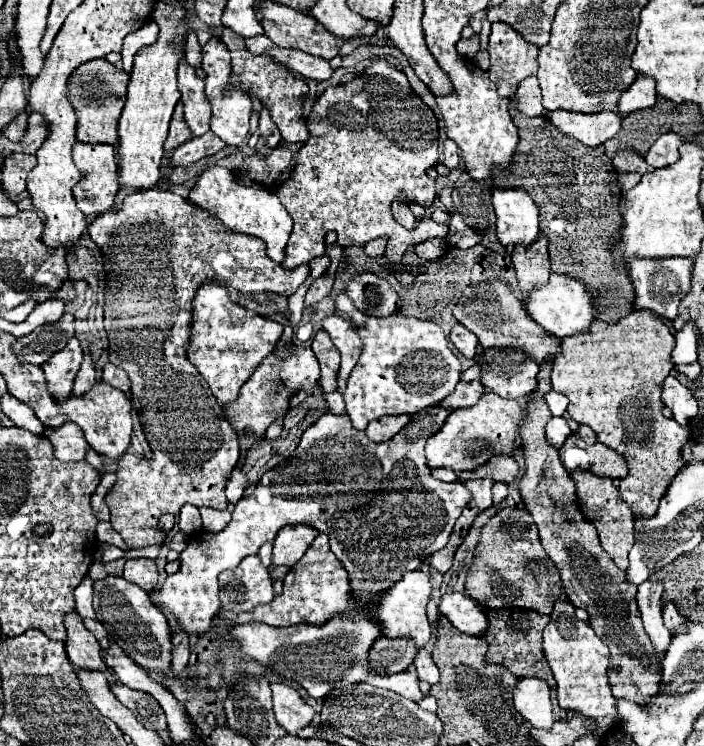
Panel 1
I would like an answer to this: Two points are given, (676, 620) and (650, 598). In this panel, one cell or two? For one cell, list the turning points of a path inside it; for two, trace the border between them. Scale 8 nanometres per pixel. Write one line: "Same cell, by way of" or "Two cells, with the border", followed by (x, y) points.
Two cells, with the border (665, 607), (662, 609), (663, 620), (665, 626), (671, 631), (672, 635)

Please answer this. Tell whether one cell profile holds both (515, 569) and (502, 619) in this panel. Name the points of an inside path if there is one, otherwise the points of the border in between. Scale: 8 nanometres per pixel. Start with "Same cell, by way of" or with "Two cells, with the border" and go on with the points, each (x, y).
Two cells, with the border (487, 610), (515, 607), (518, 609), (534, 610), (535, 612), (544, 615), (550, 615)

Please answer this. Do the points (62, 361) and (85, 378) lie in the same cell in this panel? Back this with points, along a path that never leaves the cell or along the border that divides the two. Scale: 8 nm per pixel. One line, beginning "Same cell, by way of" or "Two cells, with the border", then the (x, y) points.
Two cells, with the border (72, 395), (73, 382), (75, 376), (77, 375), (77, 372), (79, 371), (79, 368), (81, 367), (82, 359), (84, 359), (84, 352), (81, 346)

